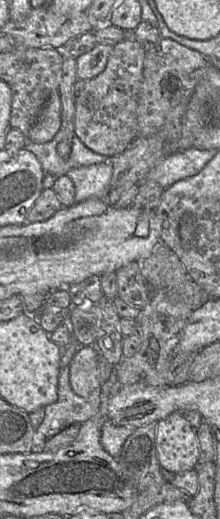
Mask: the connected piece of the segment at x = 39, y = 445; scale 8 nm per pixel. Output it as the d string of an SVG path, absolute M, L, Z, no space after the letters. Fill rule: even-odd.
M64 367L58 379L58 399L44 407L44 419L34 431L32 452L44 451L45 441L69 425L82 424L98 415L98 408L74 393L69 382L70 369Z

